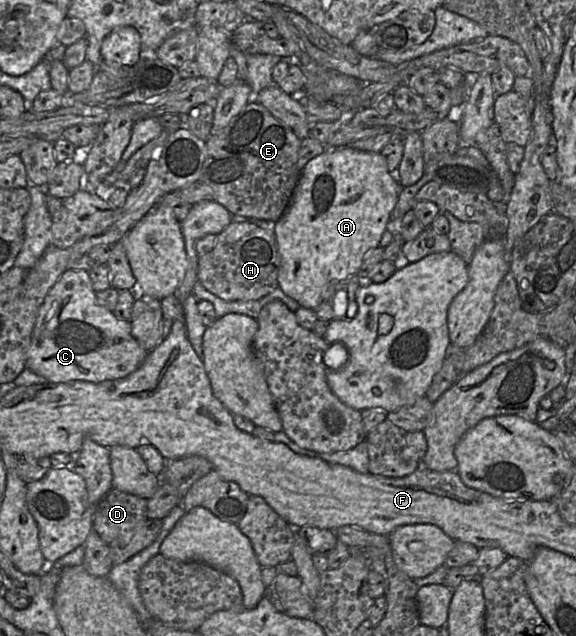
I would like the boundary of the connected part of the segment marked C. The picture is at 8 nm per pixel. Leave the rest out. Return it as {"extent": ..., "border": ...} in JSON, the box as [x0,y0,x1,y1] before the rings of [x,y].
{"extent":[26,270,148,383],"border":[[[66,270],[57,280],[54,286],[49,290],[43,304],[39,308],[36,322],[33,328],[31,343],[27,352],[26,367],[37,375],[44,377],[48,383],[63,383],[72,380],[83,380],[93,383],[99,383],[106,380],[115,380],[126,377],[134,372],[145,360],[148,351],[145,350],[131,334],[131,323],[128,320],[118,319],[112,311],[98,305],[96,292],[93,289],[90,274],[86,270]]]}

